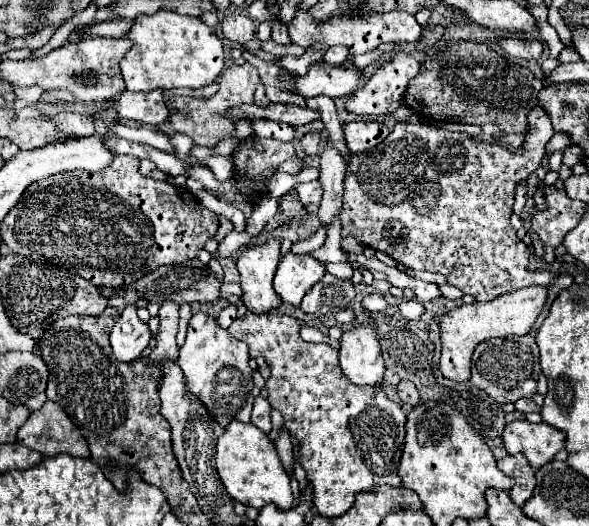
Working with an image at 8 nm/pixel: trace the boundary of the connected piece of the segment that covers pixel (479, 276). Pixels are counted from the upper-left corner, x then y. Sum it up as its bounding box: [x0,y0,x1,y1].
[342,106,555,302]

